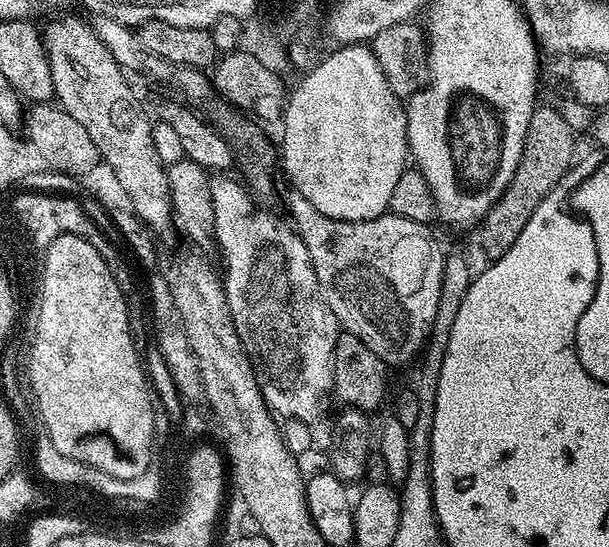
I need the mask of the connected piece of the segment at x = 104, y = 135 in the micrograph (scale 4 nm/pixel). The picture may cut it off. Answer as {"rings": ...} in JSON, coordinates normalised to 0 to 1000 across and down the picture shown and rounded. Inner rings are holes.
{"rings":[[[99,29],[71,46],[72,90],[82,113],[82,143],[89,150],[90,188],[115,208],[154,252],[164,291],[179,300],[200,347],[217,371],[223,397],[264,441],[286,431],[286,400],[279,369],[279,340],[271,302],[253,274],[251,214],[230,192],[220,163],[210,155],[205,126],[167,84],[149,42],[131,29]]]}

